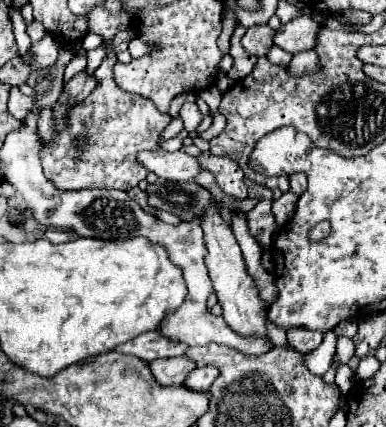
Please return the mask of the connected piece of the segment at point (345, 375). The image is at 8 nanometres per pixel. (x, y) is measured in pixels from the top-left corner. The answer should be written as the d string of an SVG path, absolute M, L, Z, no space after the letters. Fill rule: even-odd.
M340 364L340 366L338 366L336 384L340 386L340 390L342 390L344 396L346 396L346 392L352 388L352 376L354 376L354 372L350 370L350 366L346 366L346 364Z

